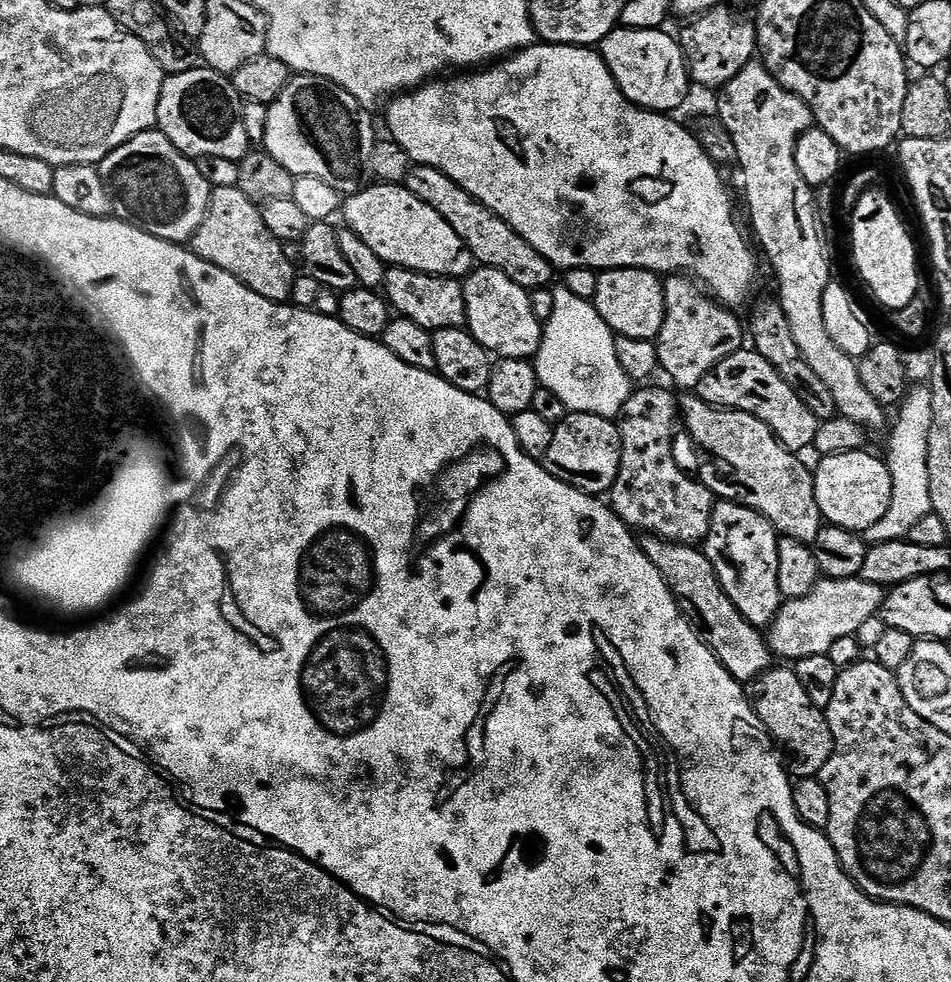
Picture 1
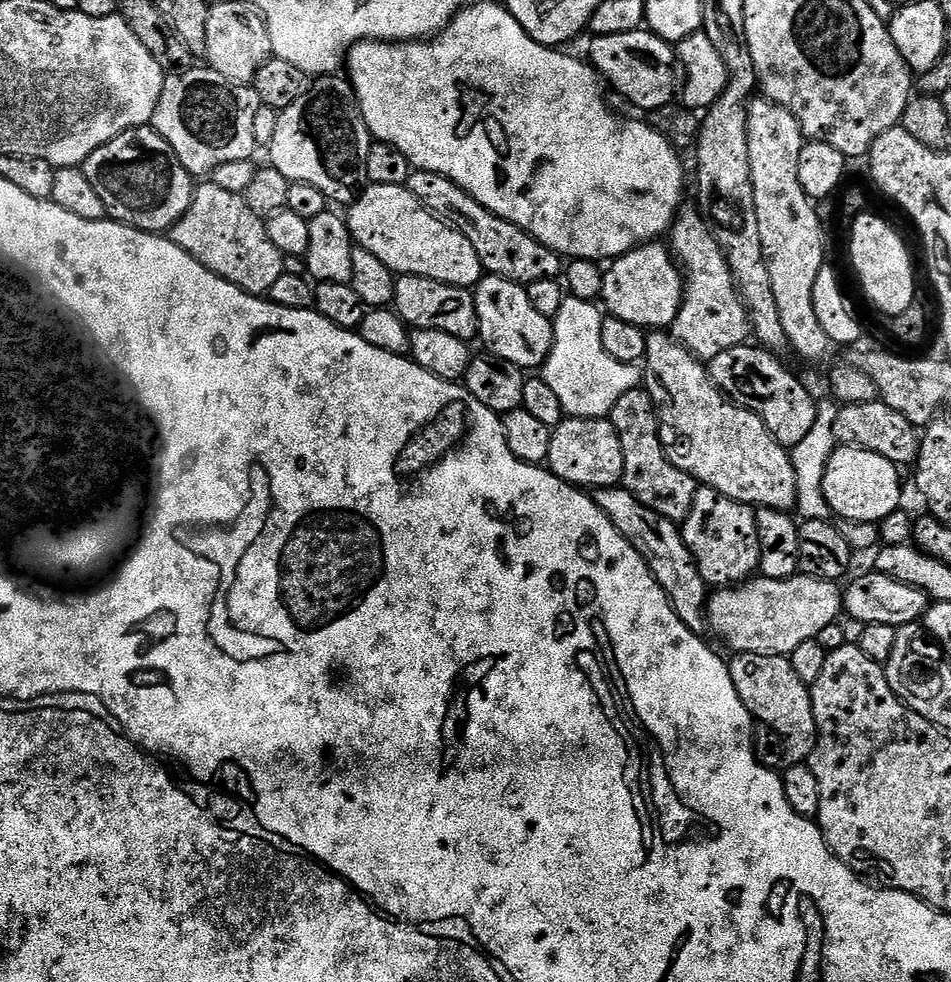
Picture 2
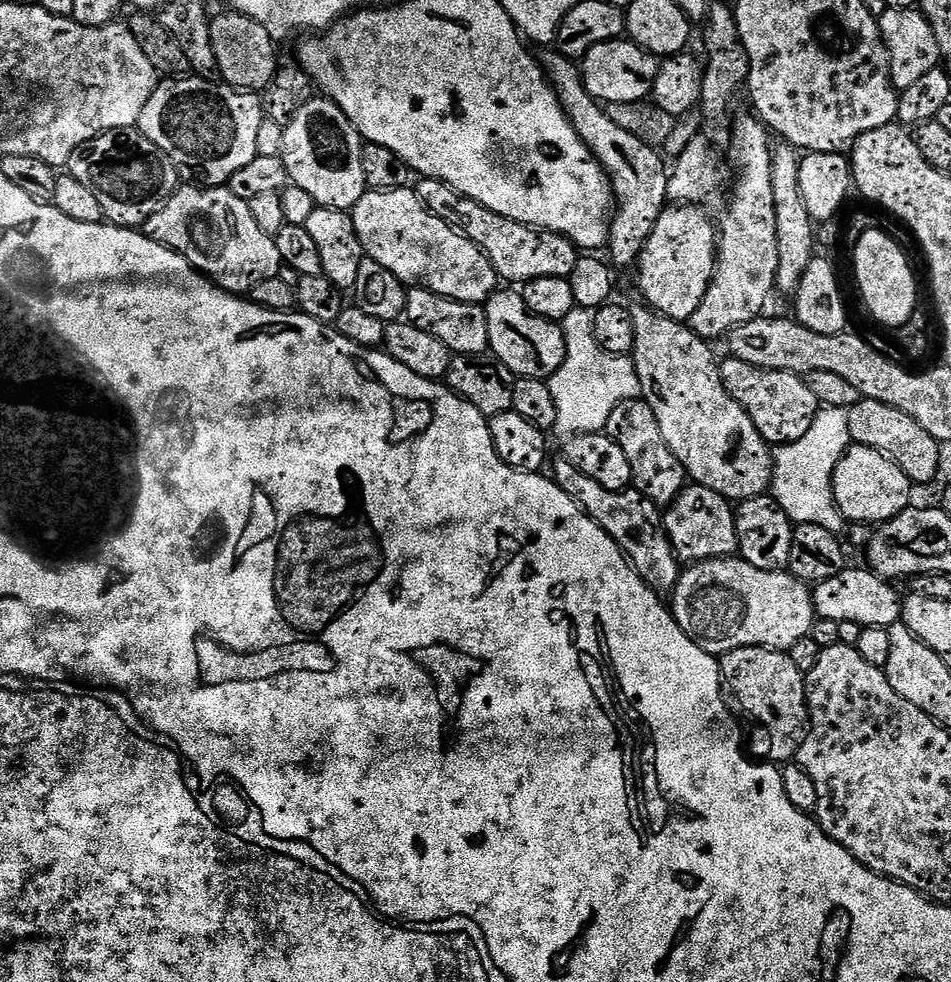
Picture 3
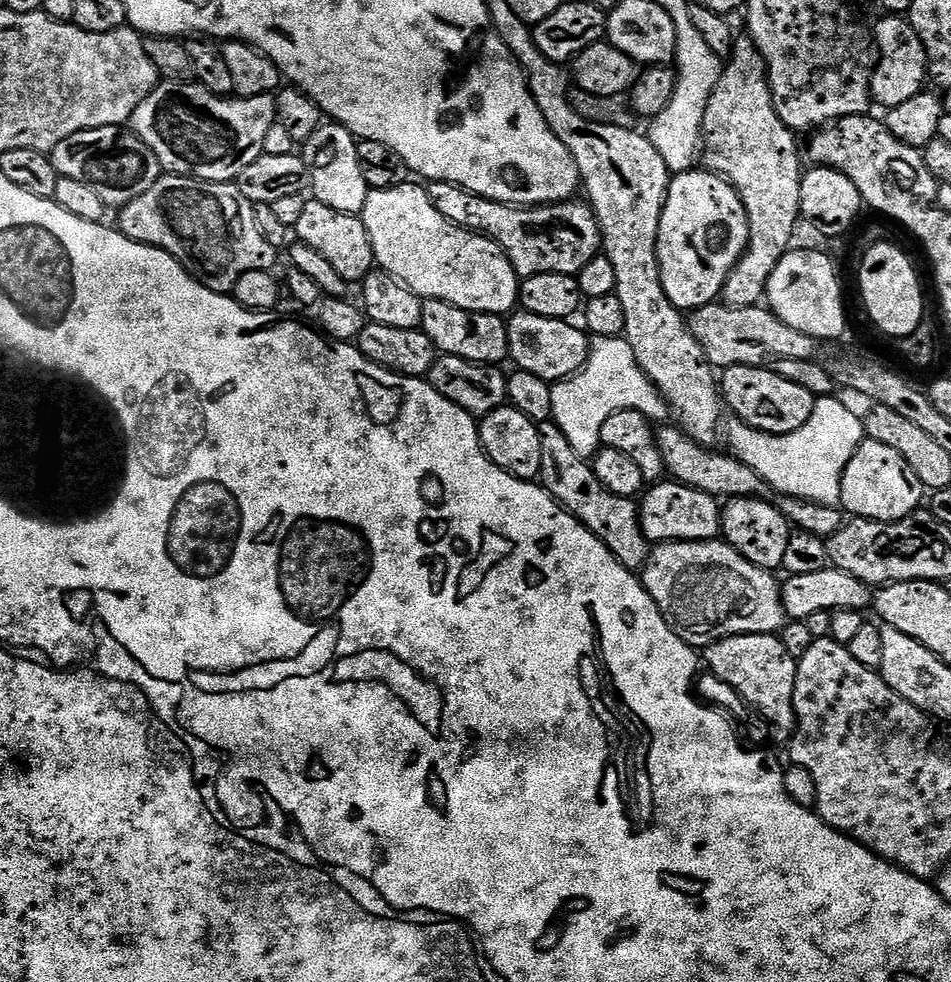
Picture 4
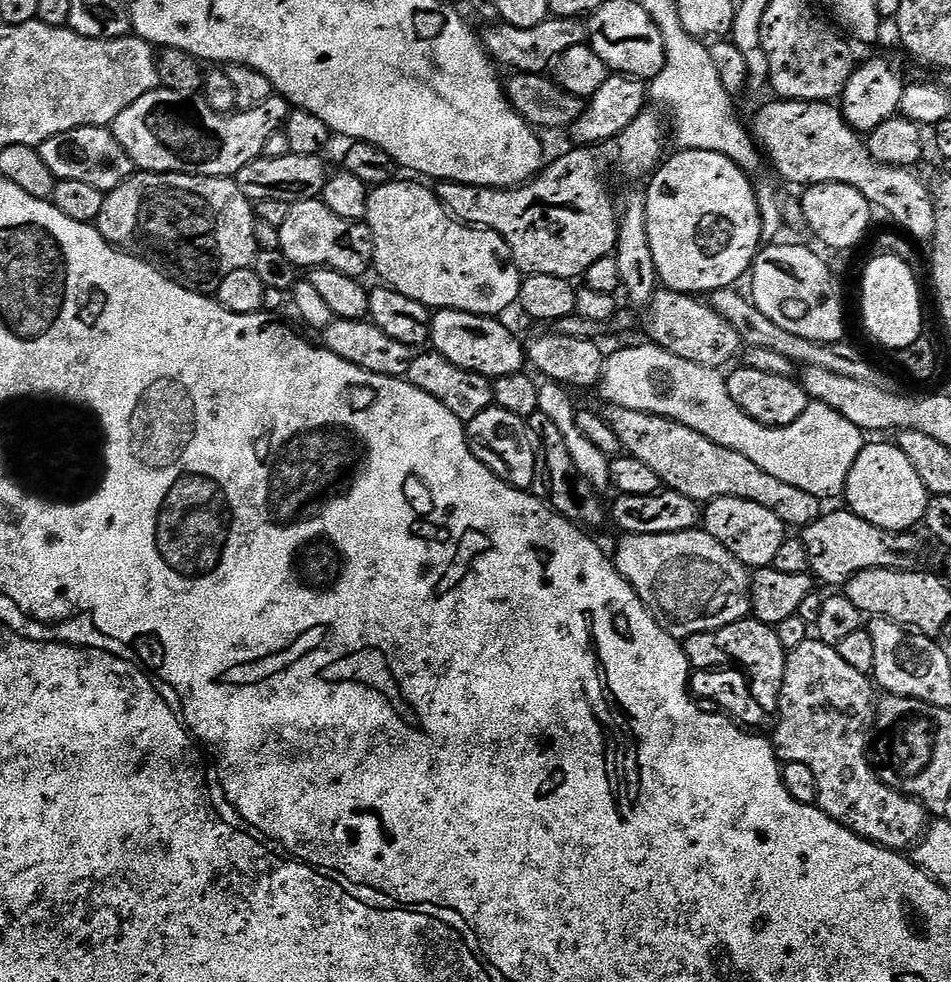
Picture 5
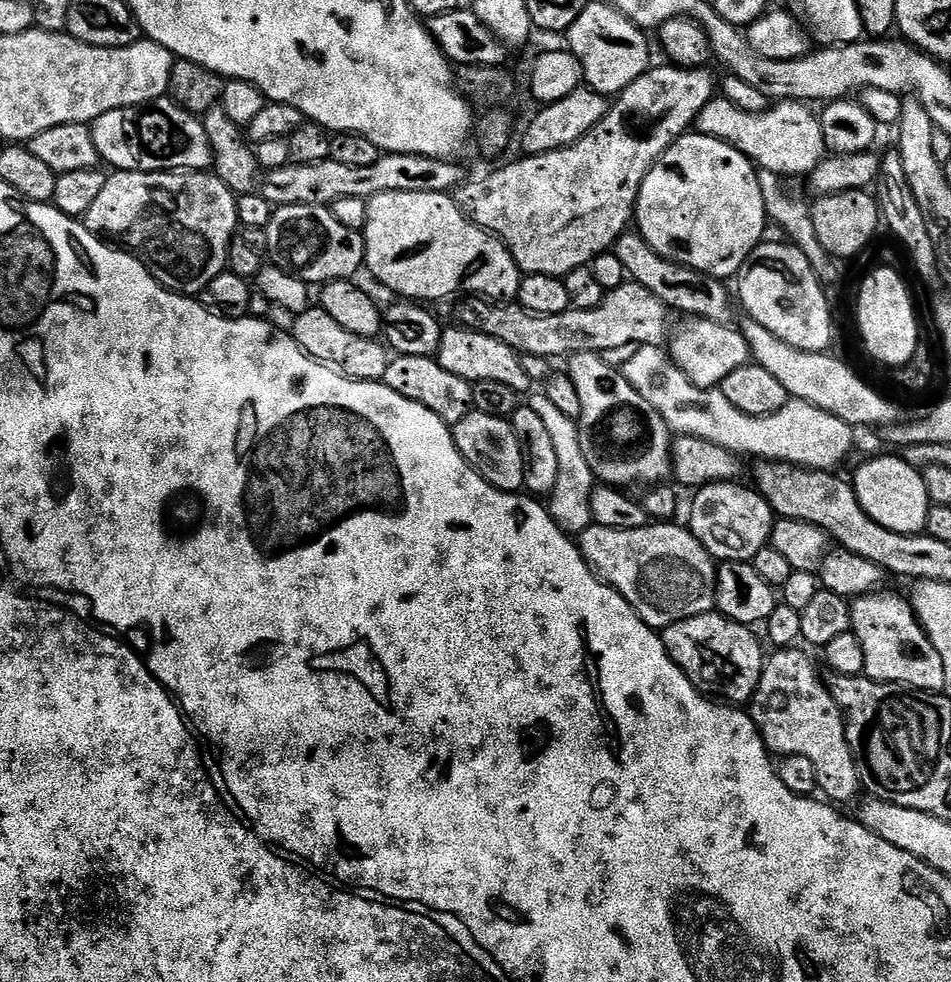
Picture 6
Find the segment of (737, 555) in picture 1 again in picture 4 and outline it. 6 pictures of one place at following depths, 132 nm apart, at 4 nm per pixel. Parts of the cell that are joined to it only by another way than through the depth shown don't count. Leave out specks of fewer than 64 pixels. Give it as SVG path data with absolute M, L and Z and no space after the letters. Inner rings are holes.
M677 482L653 483L643 493L638 507L640 510L640 528L649 542L714 540L722 532L721 501L698 488L691 488L690 485Z

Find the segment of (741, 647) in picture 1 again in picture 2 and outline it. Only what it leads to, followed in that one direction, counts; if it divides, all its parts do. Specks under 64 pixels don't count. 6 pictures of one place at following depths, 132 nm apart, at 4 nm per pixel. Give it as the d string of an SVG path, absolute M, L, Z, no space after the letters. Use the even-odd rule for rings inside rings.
M623 486L597 488L594 499L597 506L608 515L610 522L614 522L616 529L624 535L624 540L630 542L634 550L638 550L681 622L694 635L703 637L706 632L706 605L710 588L698 570L692 551L686 546L683 531L678 527L677 521L662 518L662 514L650 510L650 506L642 506L642 502L638 502L638 498L634 498L634 494L630 494Z

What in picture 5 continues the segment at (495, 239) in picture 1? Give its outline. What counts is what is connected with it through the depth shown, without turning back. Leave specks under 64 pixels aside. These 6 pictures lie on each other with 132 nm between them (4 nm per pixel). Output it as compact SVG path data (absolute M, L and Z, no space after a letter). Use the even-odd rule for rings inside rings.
M576 146L571 149L565 156L560 156L556 161L549 163L540 169L535 176L526 184L521 184L519 188L479 188L473 184L455 184L449 180L437 183L434 191L440 205L448 211L448 215L454 220L459 220L461 224L475 226L478 228L488 228L492 232L497 232L499 236L506 242L506 246L512 251L512 262L520 269L524 276L533 276L534 274L554 274L554 278L562 278L563 280L575 281L577 278L583 277L584 271L590 266L594 266L594 262L598 262L598 258L606 258L613 255L616 251L616 234L618 231L618 208L612 205L612 196L608 193L608 184L604 181L604 172L600 169L600 160L595 156L593 149L588 146Z

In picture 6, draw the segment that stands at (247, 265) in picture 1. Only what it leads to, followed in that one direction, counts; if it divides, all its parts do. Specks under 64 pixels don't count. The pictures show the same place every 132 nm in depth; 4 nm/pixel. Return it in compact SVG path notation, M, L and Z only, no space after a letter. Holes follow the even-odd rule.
M113 171L106 186L98 193L94 206L82 218L88 229L97 234L109 232L121 240L137 257L148 265L152 276L164 288L178 292L181 296L199 297L200 293L214 282L228 268L228 252L232 238L237 235L238 218L237 193L230 191L226 182L214 174L198 172L121 172Z

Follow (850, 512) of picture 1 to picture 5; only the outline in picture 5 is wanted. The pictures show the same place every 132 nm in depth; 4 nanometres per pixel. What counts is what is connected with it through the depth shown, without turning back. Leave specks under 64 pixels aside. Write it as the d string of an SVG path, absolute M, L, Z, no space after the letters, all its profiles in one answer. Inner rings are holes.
M865 443L858 454L854 466L848 475L848 484L843 495L848 496L847 507L866 522L884 529L886 532L906 532L915 529L924 519L924 511L930 499L930 493L918 478L918 470L910 466L910 458L902 454L895 443Z

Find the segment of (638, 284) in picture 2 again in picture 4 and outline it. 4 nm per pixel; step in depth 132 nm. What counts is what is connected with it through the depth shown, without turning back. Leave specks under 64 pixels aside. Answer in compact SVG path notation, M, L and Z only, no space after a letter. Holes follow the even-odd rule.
M696 171L678 172L669 179L668 197L664 200L656 239L660 285L668 301L681 310L695 310L713 303L723 293L729 272L740 261L748 246L748 215L736 189L715 172Z

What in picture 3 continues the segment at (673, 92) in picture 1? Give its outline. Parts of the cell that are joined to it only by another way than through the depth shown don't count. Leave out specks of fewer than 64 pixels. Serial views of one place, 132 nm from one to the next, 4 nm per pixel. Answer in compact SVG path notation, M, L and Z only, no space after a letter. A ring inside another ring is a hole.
M627 38L607 40L584 53L582 57L584 85L594 99L605 105L647 100L651 97L652 87L656 84L660 65L661 61L655 54L639 48Z

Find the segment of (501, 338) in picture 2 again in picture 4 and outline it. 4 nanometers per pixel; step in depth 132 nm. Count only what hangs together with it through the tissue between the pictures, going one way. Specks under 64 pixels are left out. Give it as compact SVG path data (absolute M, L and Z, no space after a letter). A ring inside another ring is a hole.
M523 310L517 311L511 319L507 321L508 355L519 371L538 374L538 378L549 382L559 382L575 376L587 362L590 336L583 327L575 328L568 320L538 318L538 314Z

